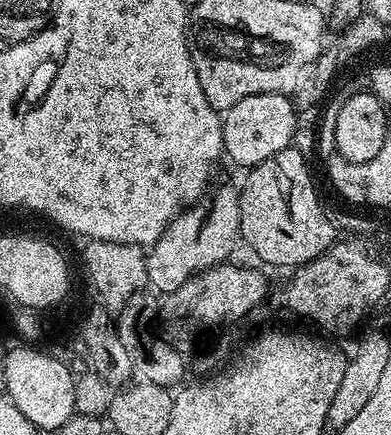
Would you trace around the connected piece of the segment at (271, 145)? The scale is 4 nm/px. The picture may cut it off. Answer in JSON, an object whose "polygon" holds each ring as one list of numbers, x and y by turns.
{"polygon":[[262,93,261,95,249,95,241,99,241,103,233,103,231,109,226,110,223,122,223,151,235,165,247,165,254,167,260,165,269,155,277,155,277,151,285,151,292,148,295,137,295,116,297,110,292,98,286,93]]}

